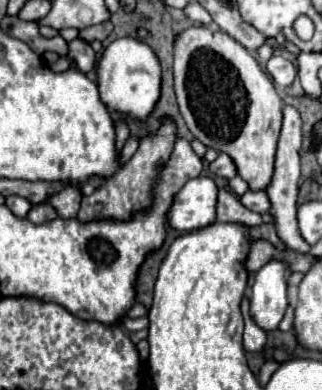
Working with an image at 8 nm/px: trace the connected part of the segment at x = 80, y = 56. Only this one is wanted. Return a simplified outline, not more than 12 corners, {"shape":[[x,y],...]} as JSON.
{"shape":[[70,42],[70,58],[80,72],[96,68],[96,54],[88,42]]}

